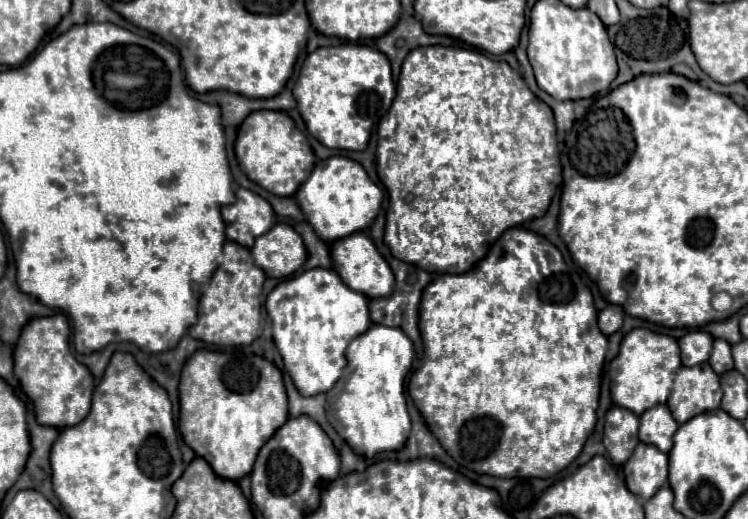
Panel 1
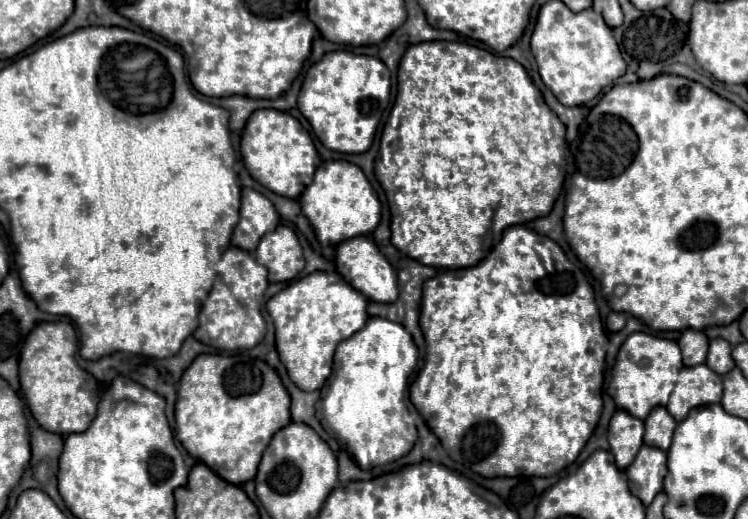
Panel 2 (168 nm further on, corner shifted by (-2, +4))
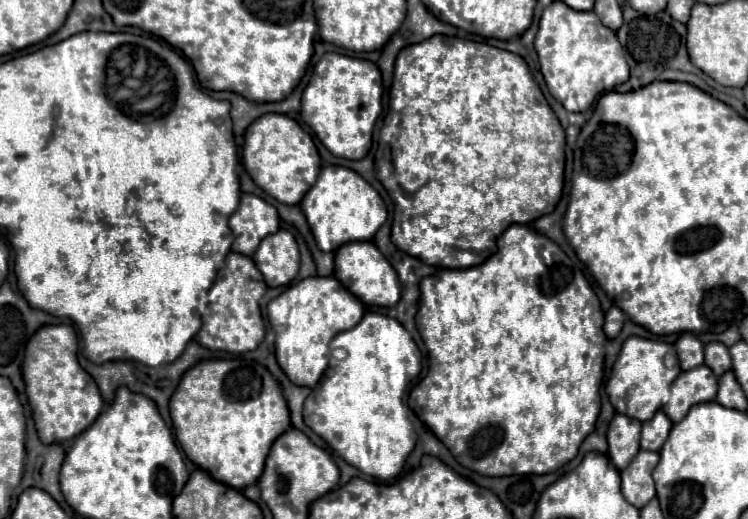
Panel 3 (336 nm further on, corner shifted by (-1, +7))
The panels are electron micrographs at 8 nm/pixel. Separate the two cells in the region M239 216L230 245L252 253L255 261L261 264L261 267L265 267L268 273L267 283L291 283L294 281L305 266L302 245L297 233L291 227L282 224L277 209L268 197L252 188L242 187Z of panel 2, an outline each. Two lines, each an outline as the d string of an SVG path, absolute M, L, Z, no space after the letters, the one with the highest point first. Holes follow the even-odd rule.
M242 187L239 216L230 245L249 253L255 252L261 237L282 224L268 197L247 187Z
M284 224L261 237L252 256L265 267L267 283L291 283L304 270L305 260L299 241L297 233Z

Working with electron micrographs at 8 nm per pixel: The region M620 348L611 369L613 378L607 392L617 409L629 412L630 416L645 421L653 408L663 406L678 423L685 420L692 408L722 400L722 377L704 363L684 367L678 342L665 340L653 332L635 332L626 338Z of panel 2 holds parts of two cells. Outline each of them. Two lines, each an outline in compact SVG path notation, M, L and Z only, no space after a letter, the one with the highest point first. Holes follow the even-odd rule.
M635 332L626 338L618 351L617 360L611 369L611 383L607 392L617 409L629 412L645 421L653 408L666 407L681 368L684 368L678 342L665 340L653 332Z
M707 364L681 368L666 409L678 422L685 420L692 408L720 403L722 377Z

